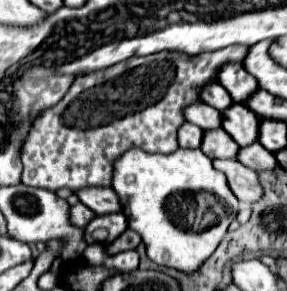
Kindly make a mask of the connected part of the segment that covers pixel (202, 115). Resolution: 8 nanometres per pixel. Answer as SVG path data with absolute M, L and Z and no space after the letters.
M199 102L199 104L191 104L185 108L185 120L203 130L213 130L213 128L221 128L223 114L211 106L207 106L205 102Z

